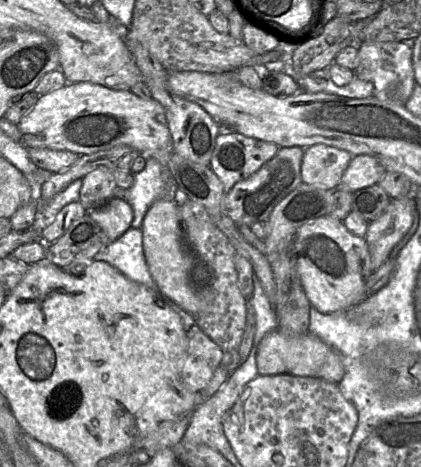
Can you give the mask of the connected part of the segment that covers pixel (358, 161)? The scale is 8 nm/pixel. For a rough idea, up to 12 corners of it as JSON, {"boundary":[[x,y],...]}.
{"boundary":[[371,155],[353,156],[337,188],[355,192],[386,174]]}

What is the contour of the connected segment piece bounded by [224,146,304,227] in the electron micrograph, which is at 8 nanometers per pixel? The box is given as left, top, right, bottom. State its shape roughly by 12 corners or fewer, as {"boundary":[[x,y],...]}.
{"boundary":[[302,147],[278,153],[224,198],[250,227],[302,183]]}

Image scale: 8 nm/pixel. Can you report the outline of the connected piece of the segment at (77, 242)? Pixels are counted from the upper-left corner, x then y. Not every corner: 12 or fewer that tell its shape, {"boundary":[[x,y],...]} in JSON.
{"boundary":[[87,213],[45,261],[76,275],[113,241]]}

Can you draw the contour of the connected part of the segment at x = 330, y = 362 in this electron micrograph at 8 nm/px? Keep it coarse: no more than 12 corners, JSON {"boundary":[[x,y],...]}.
{"boundary":[[310,332],[262,339],[262,376],[317,377],[338,384],[342,356]]}

